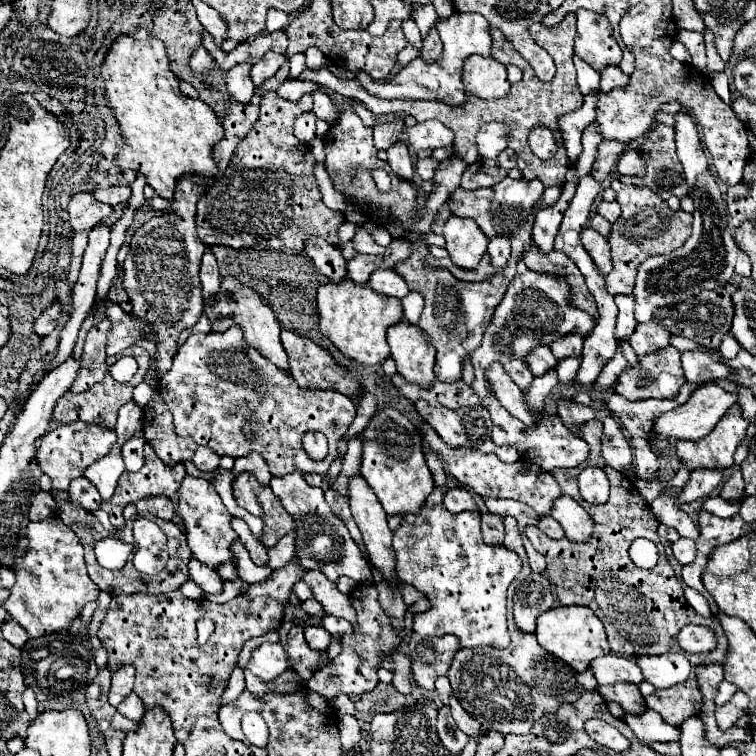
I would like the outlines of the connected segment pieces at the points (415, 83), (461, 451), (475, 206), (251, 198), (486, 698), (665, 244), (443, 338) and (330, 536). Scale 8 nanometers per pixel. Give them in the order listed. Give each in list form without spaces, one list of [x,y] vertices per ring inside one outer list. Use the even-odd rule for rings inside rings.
[[[454,13],[448,19],[440,19],[438,23],[438,35],[442,39],[442,57],[434,63],[424,63],[420,53],[416,59],[412,59],[398,75],[394,75],[390,81],[372,81],[366,73],[358,73],[358,81],[368,89],[370,95],[382,97],[382,99],[412,99],[412,101],[442,101],[446,105],[462,105],[467,99],[466,89],[462,83],[462,69],[464,61],[478,53],[478,55],[490,55],[492,37],[488,31],[488,21],[480,13]]]
[[[422,423],[420,427],[420,435],[422,439],[428,441],[428,445],[440,453],[442,461],[446,463],[448,471],[468,489],[472,489],[476,495],[480,497],[494,497],[494,499],[514,499],[514,501],[522,501],[528,507],[532,507],[540,517],[548,515],[552,503],[556,497],[560,497],[560,487],[554,481],[554,477],[550,473],[544,473],[540,467],[528,463],[528,461],[516,461],[512,465],[502,463],[496,455],[486,455],[480,453],[476,449],[470,447],[458,447],[458,449],[450,449],[438,435],[436,431],[432,431],[426,423]]]
[[[506,177],[488,189],[476,189],[476,191],[456,189],[450,195],[448,205],[450,205],[452,215],[474,219],[488,239],[500,237],[500,235],[510,237],[512,261],[518,263],[524,247],[532,245],[530,233],[532,233],[532,225],[534,225],[534,207],[542,201],[542,193],[544,193],[544,185],[538,179],[534,179],[534,181],[528,181],[528,179],[512,181],[510,177]],[[470,193],[474,193],[474,197]]]
[[[270,91],[260,101],[260,119],[254,129],[238,143],[236,153],[212,189],[208,189],[198,201],[196,227],[198,237],[204,245],[226,245],[232,249],[264,249],[264,251],[282,251],[282,253],[304,253],[304,241],[308,237],[336,237],[334,245],[340,243],[338,227],[346,221],[344,213],[332,211],[324,205],[320,187],[312,173],[314,157],[308,149],[308,143],[302,143],[294,137],[294,121],[300,113],[312,109],[312,97],[302,97],[300,103],[280,99],[278,93]],[[270,235],[276,235],[276,243],[268,241]]]
[[[508,615],[508,627],[510,627],[510,645],[506,649],[494,649],[494,647],[472,647],[472,649],[458,649],[452,665],[448,669],[448,679],[454,691],[454,697],[460,701],[460,705],[476,719],[486,731],[498,731],[502,735],[516,733],[526,735],[534,721],[538,721],[544,713],[556,713],[562,703],[574,703],[576,697],[582,695],[586,689],[598,689],[598,681],[592,673],[592,669],[586,669],[584,673],[574,671],[570,665],[560,661],[558,657],[552,657],[546,649],[542,649],[536,641],[536,635],[524,633],[514,625],[514,617]]]
[[[614,179],[614,191],[616,191],[616,201],[620,201],[622,215],[620,215],[620,227],[612,227],[608,243],[612,247],[612,263],[614,269],[606,277],[606,289],[610,295],[630,295],[632,285],[636,283],[636,273],[640,263],[644,263],[652,255],[666,255],[678,249],[680,245],[686,243],[692,231],[692,215],[684,211],[672,211],[670,209],[670,219],[668,219],[668,203],[650,191],[648,187],[628,187]]]
[[[412,245],[412,253],[408,261],[402,261],[400,265],[396,265],[396,273],[404,277],[410,291],[418,291],[424,297],[420,329],[428,333],[432,345],[438,351],[434,373],[438,381],[452,383],[452,381],[458,381],[462,375],[464,357],[470,355],[470,351],[474,351],[480,345],[482,333],[490,325],[494,309],[500,305],[508,289],[508,283],[516,275],[516,267],[504,267],[484,283],[464,283],[464,281],[458,281],[446,267],[426,265],[424,263],[426,255],[428,255],[426,245]]]
[[[290,473],[286,477],[272,477],[270,485],[272,485],[272,491],[276,493],[276,497],[280,497],[284,509],[288,509],[288,513],[296,521],[296,557],[300,557],[300,565],[304,565],[304,569],[328,569],[328,579],[330,581],[336,581],[340,575],[348,575],[348,577],[354,577],[354,581],[370,583],[372,575],[370,575],[370,563],[368,563],[368,559],[360,555],[360,549],[352,541],[346,525],[328,507],[322,489],[310,487],[302,479],[302,473]]]

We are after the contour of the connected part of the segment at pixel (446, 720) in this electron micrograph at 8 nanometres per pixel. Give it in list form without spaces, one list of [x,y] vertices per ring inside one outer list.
[[[440,707],[438,709],[438,737],[442,741],[442,745],[446,747],[448,755],[458,755],[464,745],[468,743],[468,735],[464,735],[464,731],[452,721],[450,715],[450,707]]]

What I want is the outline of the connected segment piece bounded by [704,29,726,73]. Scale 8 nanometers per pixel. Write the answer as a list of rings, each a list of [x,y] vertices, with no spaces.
[[[706,29],[704,31],[704,39],[706,39],[706,55],[708,55],[708,71],[710,73],[718,73],[718,71],[724,71],[724,61],[720,59],[720,55],[716,53],[716,47],[714,47],[714,35]]]

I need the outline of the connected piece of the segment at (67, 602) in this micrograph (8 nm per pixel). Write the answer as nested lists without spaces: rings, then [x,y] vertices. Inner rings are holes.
[[[50,515],[38,523],[28,523],[26,539],[28,547],[24,557],[16,561],[16,585],[10,589],[10,597],[4,601],[4,609],[34,639],[68,629],[70,623],[80,615],[82,607],[88,601],[98,599],[100,589],[86,573],[84,549],[76,533],[66,527],[58,515]]]

